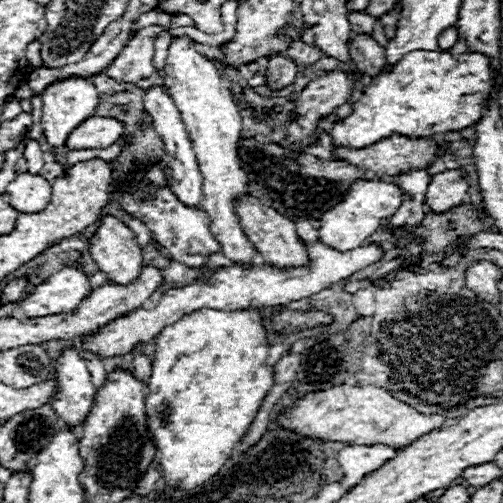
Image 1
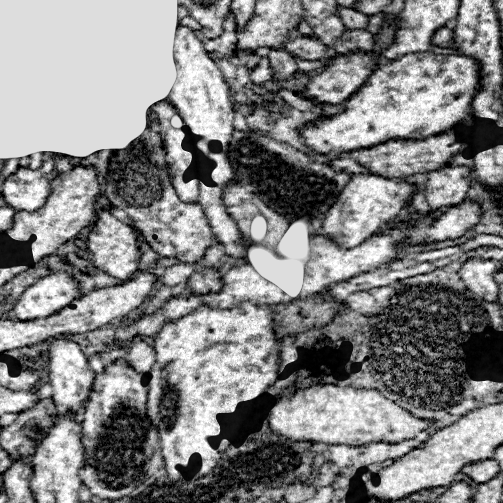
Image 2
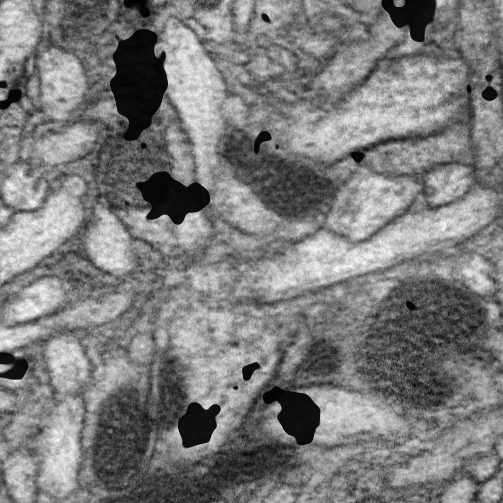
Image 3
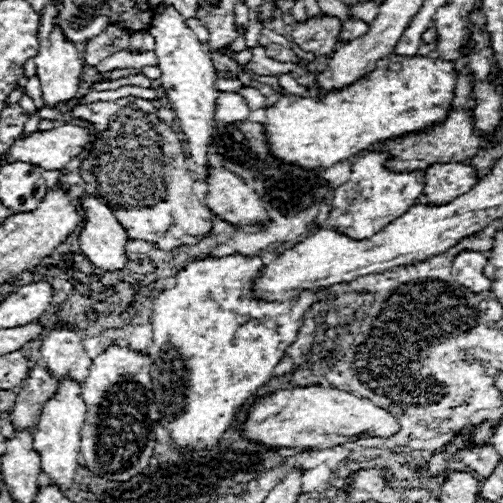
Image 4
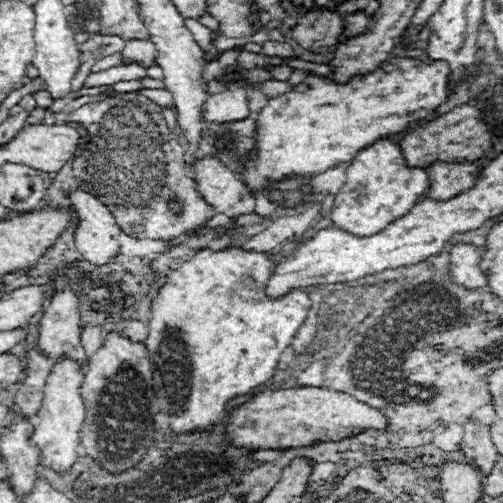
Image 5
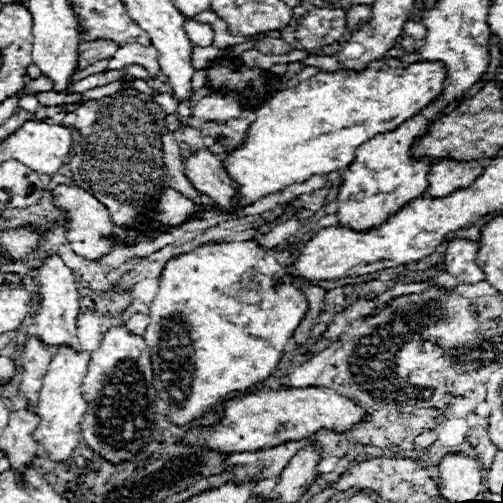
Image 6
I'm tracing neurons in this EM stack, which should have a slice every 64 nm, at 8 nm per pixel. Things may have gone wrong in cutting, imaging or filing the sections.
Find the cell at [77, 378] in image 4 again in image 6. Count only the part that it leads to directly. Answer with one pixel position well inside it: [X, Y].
[55, 323]

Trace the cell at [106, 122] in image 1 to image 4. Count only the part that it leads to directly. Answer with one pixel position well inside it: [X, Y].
[52, 150]

